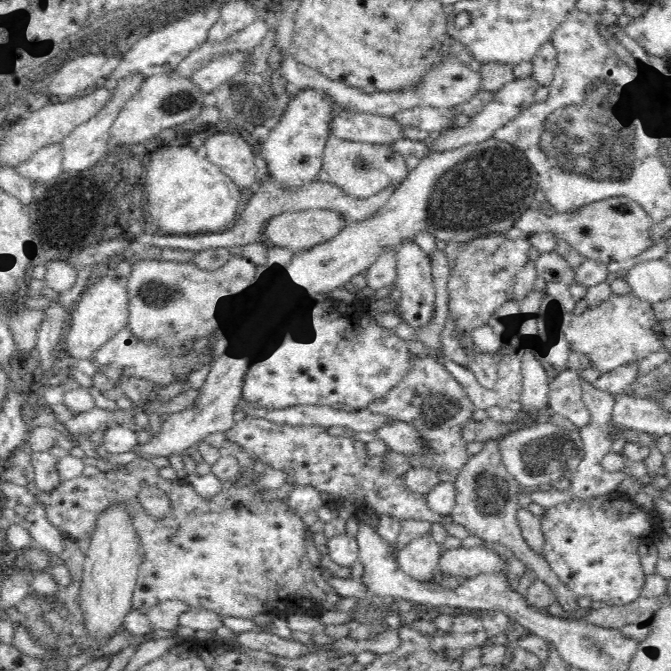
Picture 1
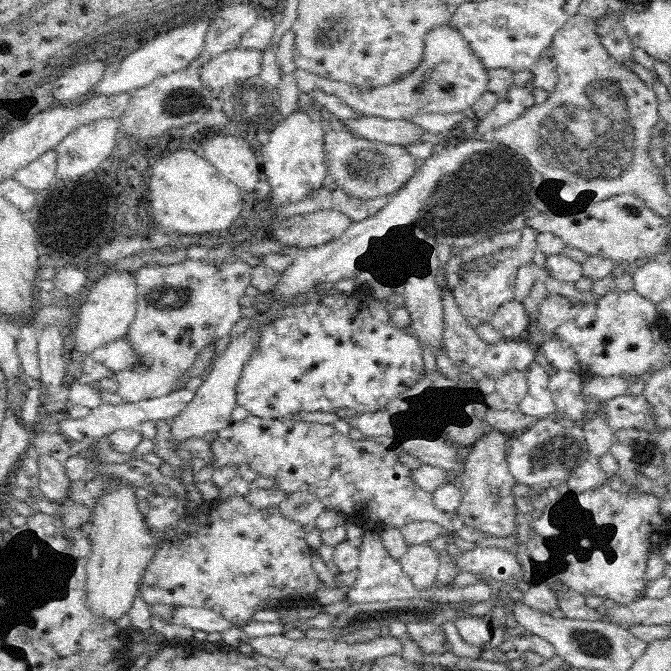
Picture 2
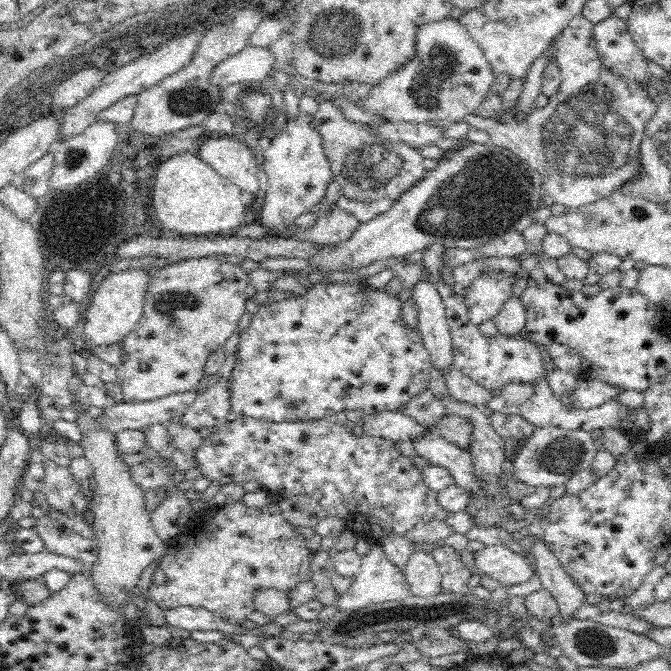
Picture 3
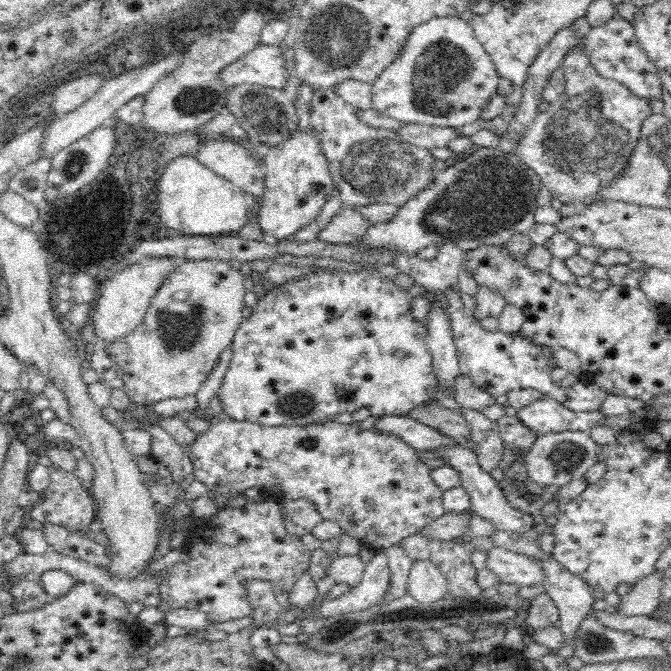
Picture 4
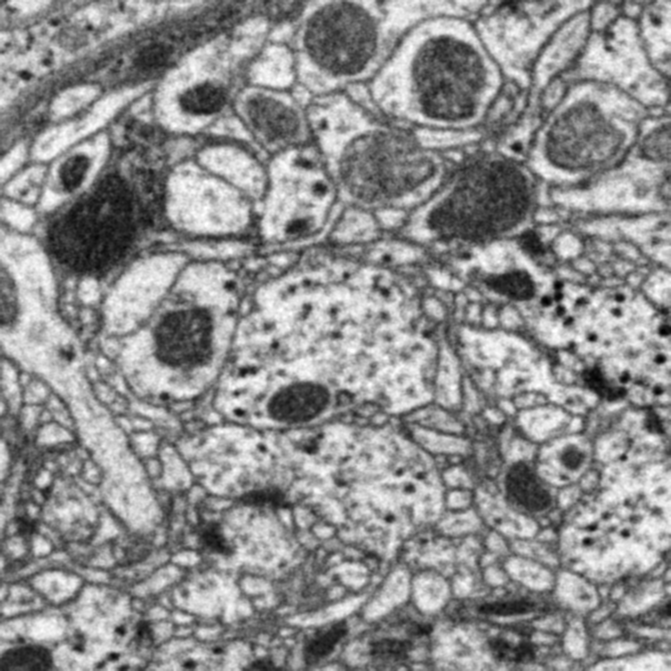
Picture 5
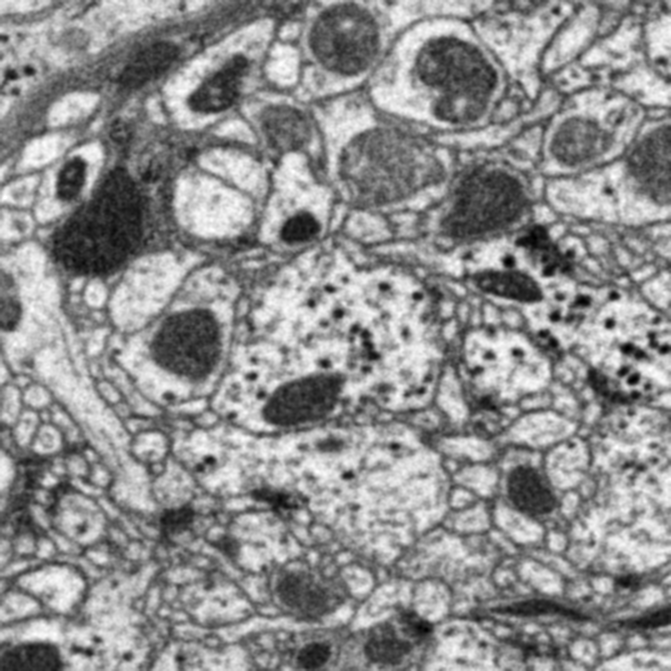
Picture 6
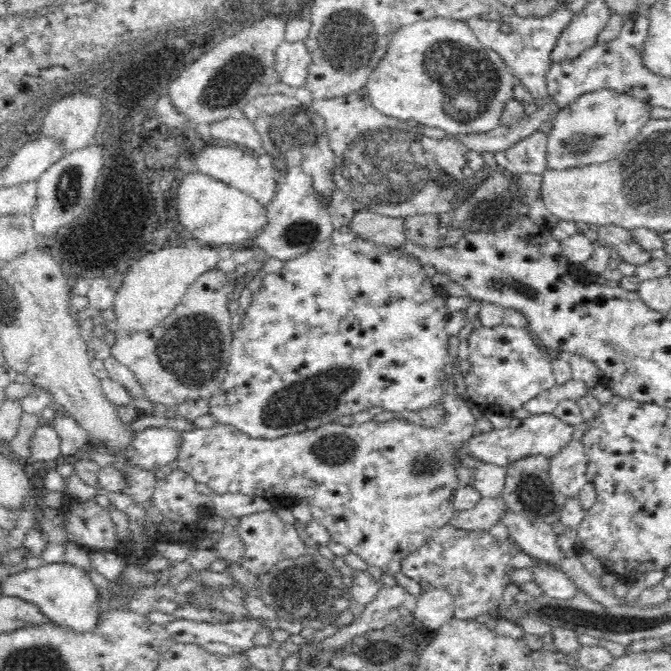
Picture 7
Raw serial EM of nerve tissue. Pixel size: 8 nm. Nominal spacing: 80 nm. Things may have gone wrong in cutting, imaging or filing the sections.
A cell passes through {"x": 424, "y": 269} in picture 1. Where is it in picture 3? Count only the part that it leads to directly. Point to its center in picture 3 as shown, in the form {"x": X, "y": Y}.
{"x": 433, "y": 325}

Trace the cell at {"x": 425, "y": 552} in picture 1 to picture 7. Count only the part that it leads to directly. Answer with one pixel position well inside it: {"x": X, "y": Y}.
{"x": 435, "y": 608}

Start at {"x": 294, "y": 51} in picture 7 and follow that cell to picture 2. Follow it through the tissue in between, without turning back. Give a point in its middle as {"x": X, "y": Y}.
{"x": 238, "y": 65}

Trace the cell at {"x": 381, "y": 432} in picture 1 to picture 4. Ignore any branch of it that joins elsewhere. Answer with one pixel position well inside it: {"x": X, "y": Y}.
{"x": 488, "y": 502}

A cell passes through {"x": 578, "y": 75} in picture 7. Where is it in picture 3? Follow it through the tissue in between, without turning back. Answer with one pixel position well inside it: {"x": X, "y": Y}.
{"x": 612, "y": 36}

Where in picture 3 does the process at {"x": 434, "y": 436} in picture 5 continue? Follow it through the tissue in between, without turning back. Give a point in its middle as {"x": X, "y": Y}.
{"x": 395, "y": 426}

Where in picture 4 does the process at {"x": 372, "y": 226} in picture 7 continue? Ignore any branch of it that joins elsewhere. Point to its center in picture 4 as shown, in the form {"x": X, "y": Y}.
{"x": 348, "y": 227}

